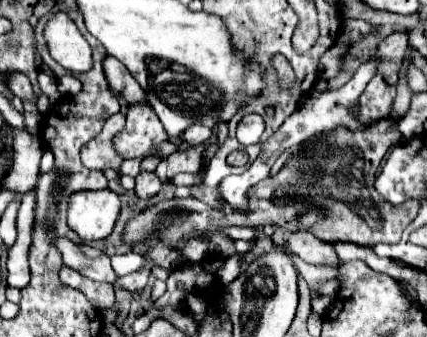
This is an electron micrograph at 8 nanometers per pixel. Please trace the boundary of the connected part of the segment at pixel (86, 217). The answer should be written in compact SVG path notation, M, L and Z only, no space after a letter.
M111 189L73 193L69 199L69 227L83 241L105 239L111 235L119 211L119 195Z

